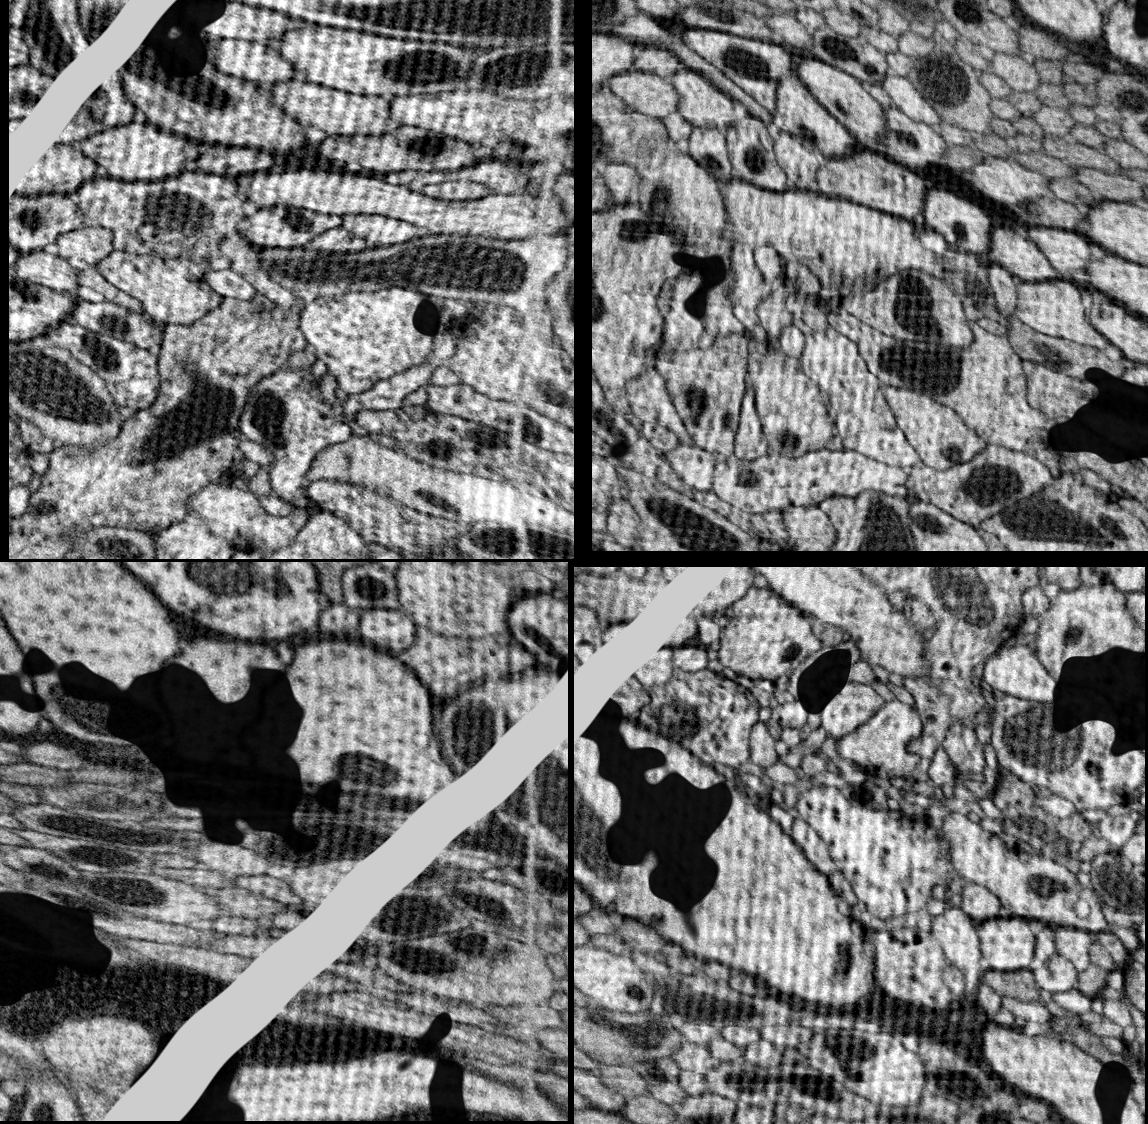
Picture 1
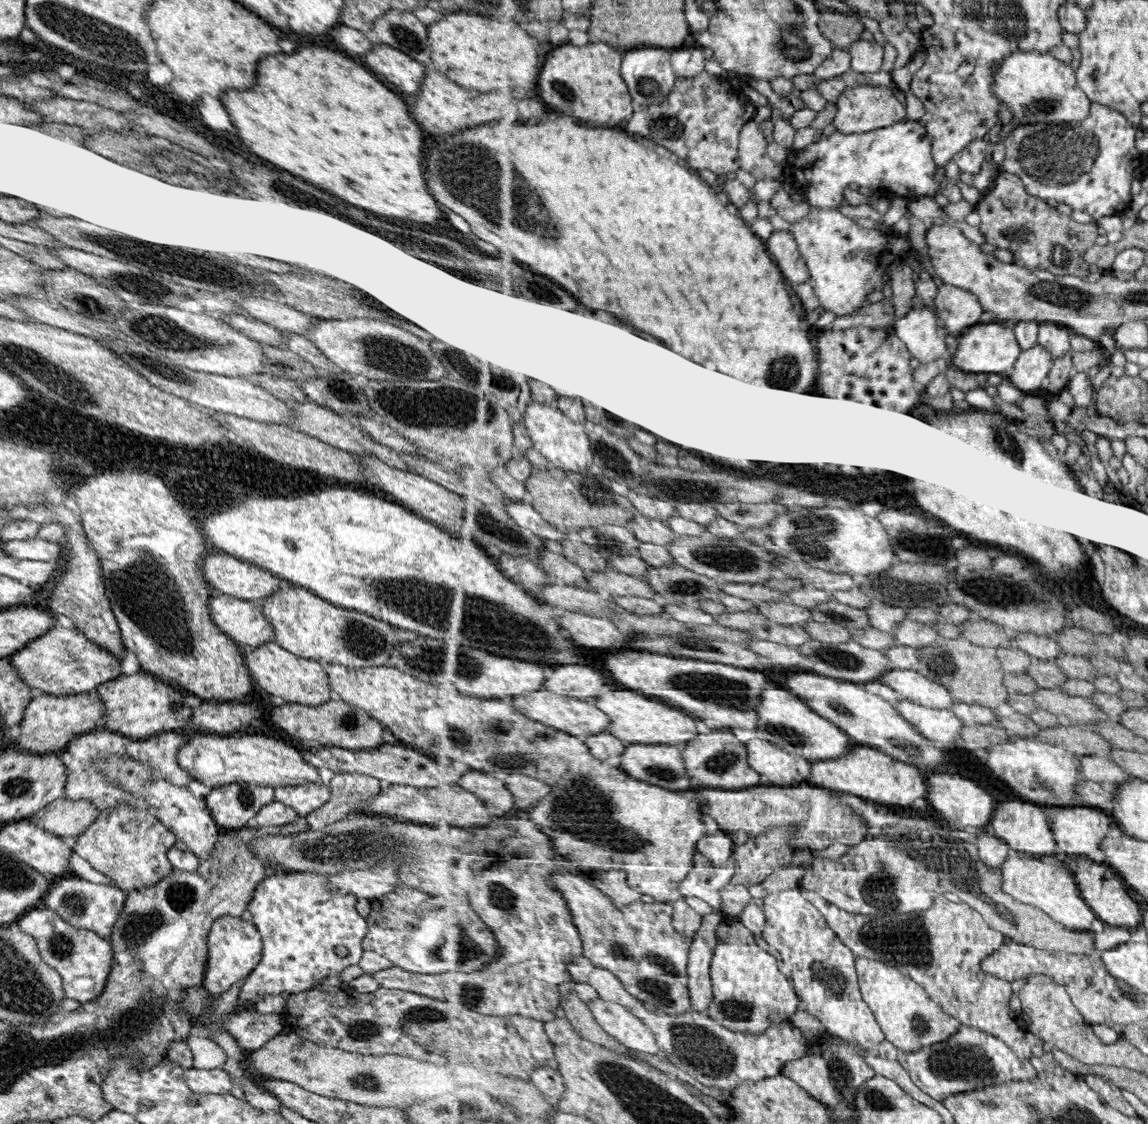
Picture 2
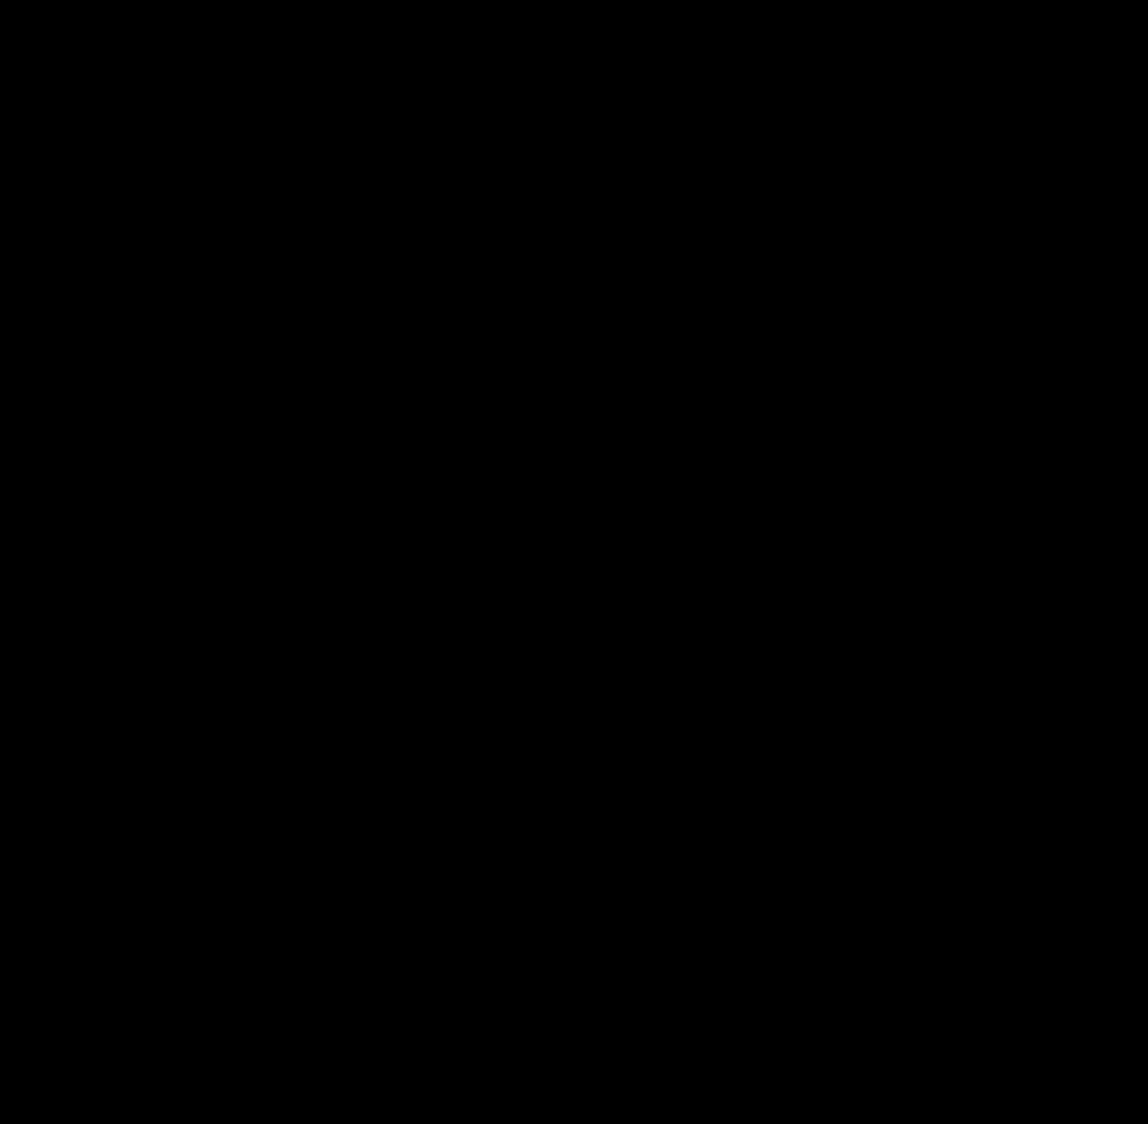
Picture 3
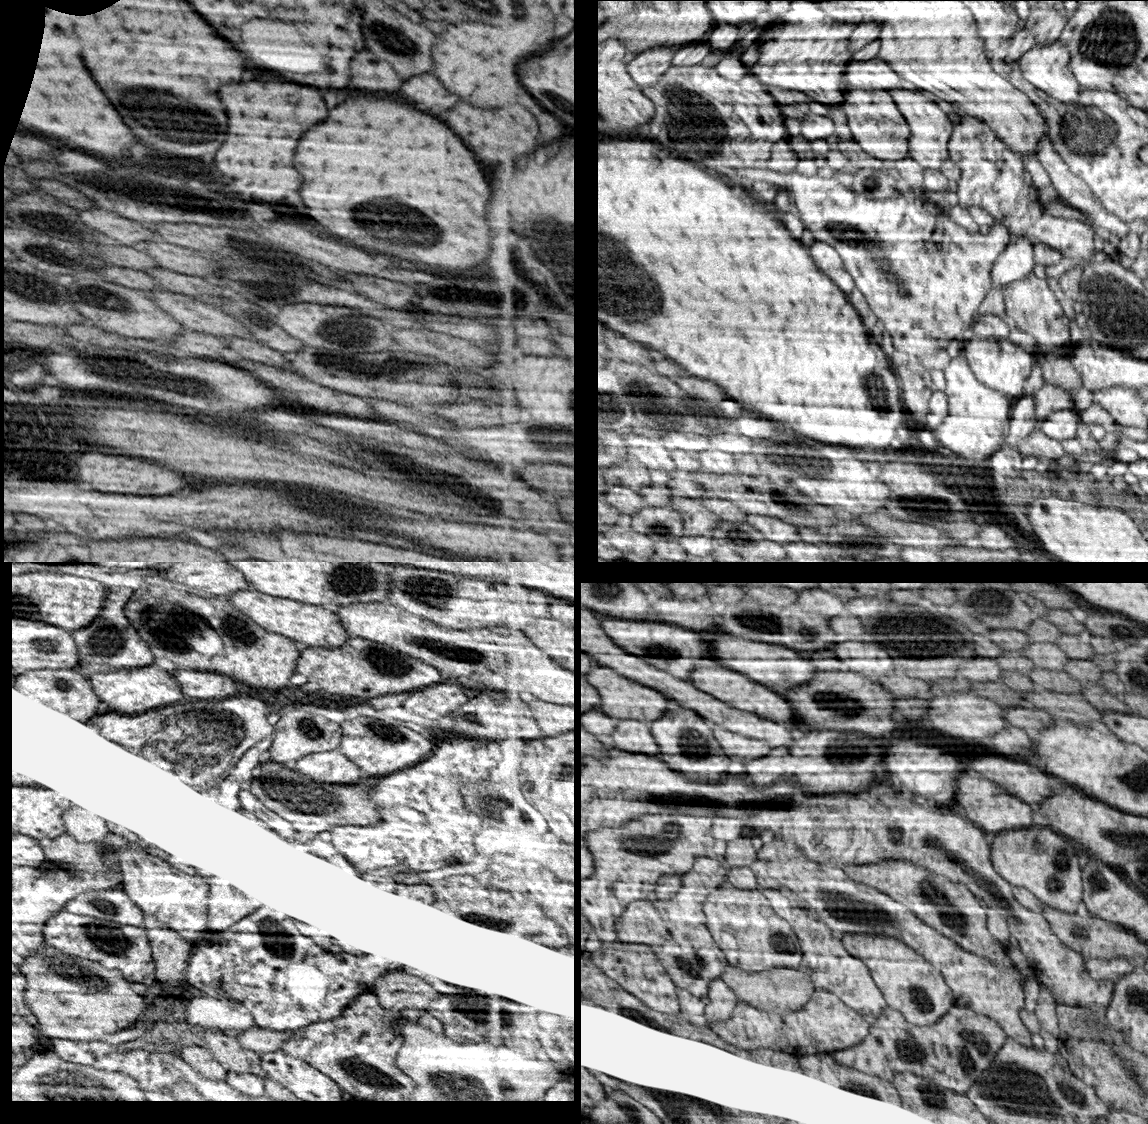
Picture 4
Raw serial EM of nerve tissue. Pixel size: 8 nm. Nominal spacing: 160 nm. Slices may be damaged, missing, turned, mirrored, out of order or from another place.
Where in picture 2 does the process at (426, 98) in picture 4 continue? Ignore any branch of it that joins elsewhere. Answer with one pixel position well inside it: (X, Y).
(399, 70)

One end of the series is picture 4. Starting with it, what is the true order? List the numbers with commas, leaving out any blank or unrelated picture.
4, 1, 2

